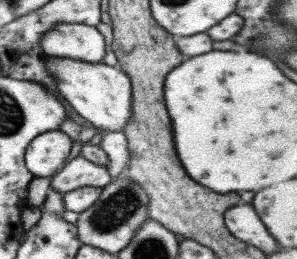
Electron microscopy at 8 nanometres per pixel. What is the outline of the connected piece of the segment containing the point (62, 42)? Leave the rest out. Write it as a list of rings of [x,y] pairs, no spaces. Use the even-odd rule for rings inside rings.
[[[57,23],[41,41],[48,57],[68,58],[91,64],[104,63],[105,37],[83,23]]]

